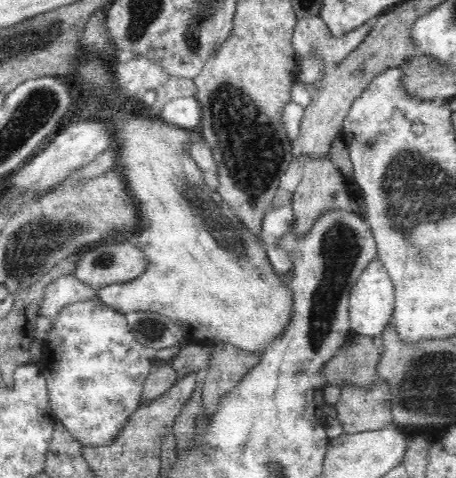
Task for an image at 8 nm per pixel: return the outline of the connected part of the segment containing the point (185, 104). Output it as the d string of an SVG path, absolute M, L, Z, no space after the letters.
M195 95L173 98L165 104L161 118L173 127L198 134L202 121L201 105Z

